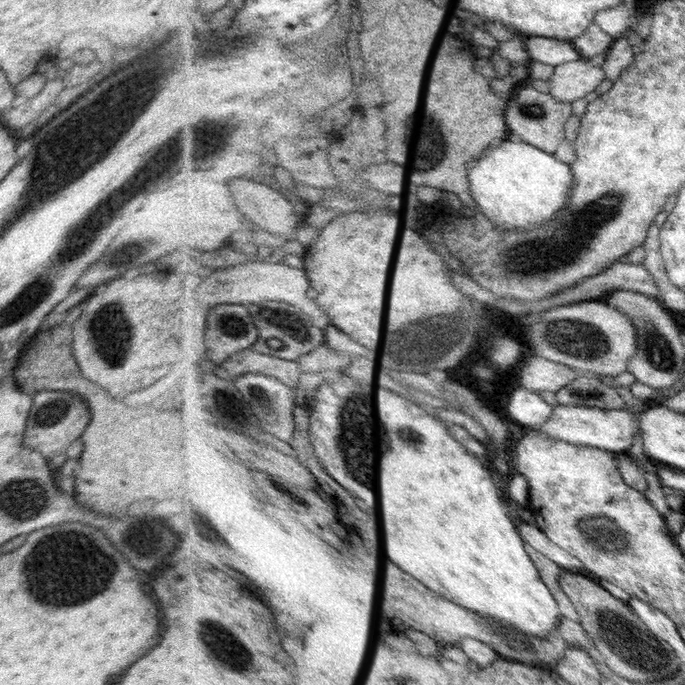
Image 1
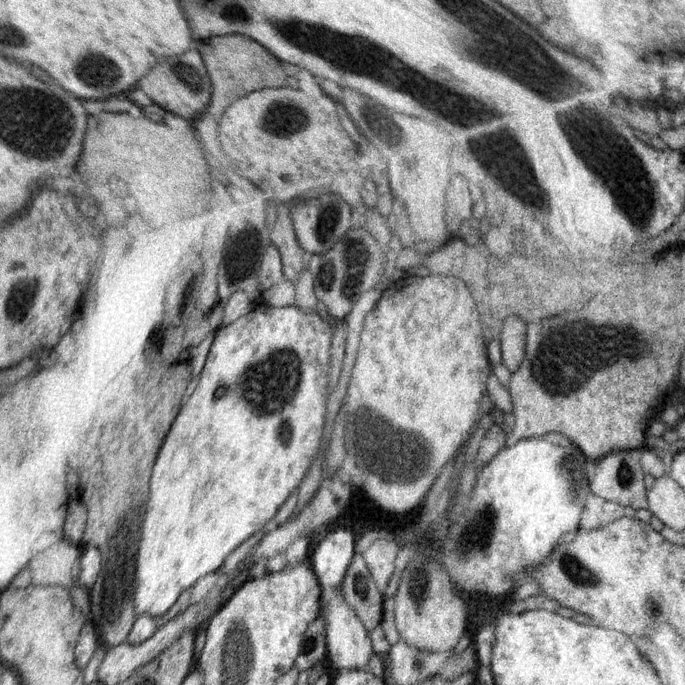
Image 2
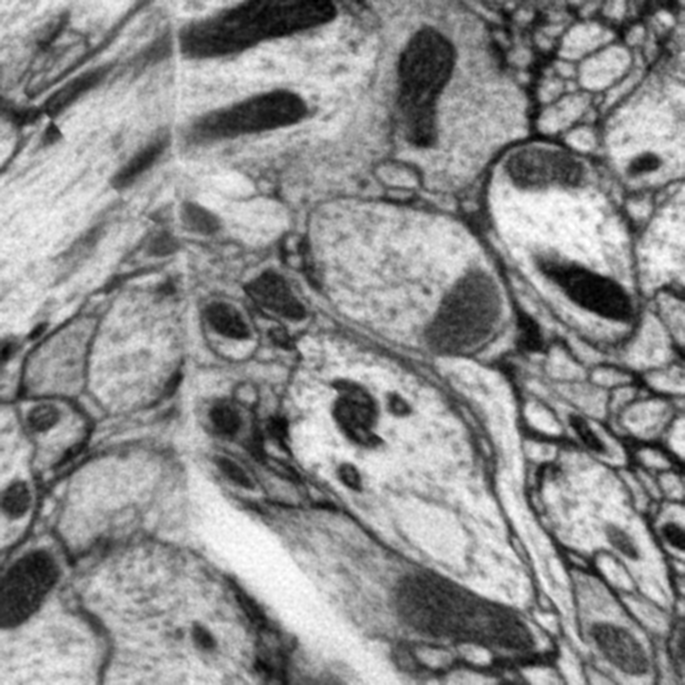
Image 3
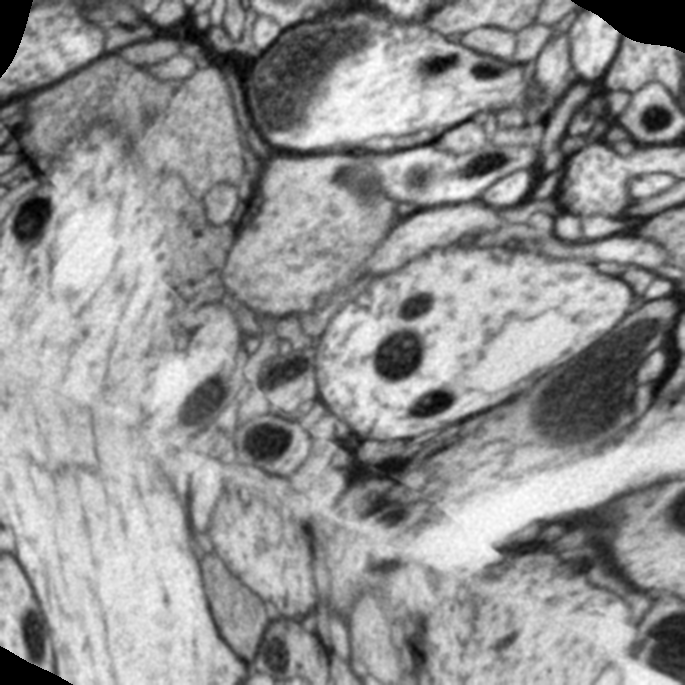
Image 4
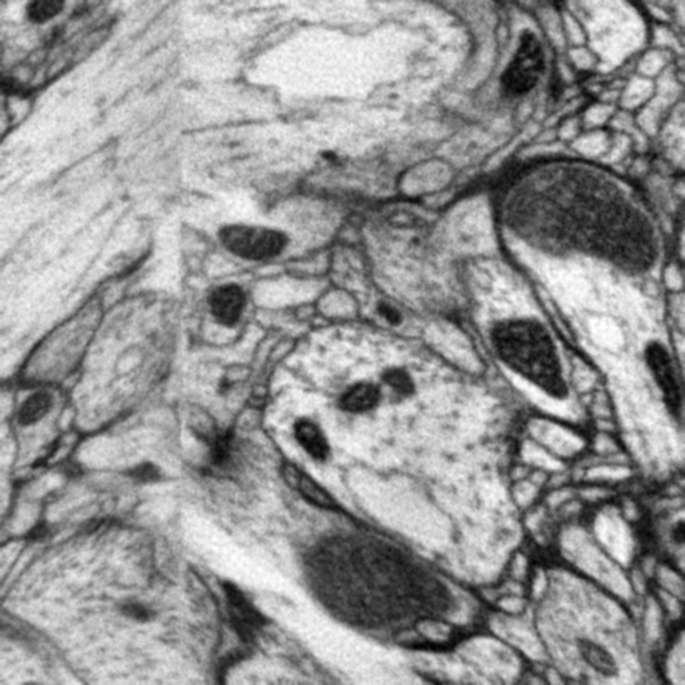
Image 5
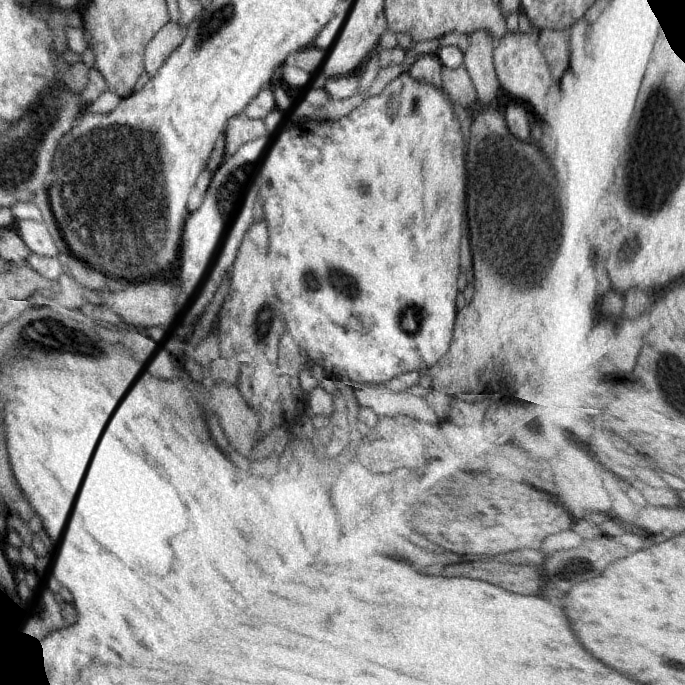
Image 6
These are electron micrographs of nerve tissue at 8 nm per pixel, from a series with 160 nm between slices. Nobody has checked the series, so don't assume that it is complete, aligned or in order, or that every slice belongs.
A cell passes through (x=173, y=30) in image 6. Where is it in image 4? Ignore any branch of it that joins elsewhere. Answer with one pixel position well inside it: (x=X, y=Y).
(x=501, y=41)

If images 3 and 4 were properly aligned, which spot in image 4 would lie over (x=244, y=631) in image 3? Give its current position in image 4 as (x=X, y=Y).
(x=548, y=553)

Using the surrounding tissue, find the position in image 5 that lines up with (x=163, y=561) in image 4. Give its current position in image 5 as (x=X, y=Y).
(x=70, y=267)

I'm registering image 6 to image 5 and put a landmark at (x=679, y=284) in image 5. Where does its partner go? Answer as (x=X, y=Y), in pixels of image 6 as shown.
(x=105, y=95)

